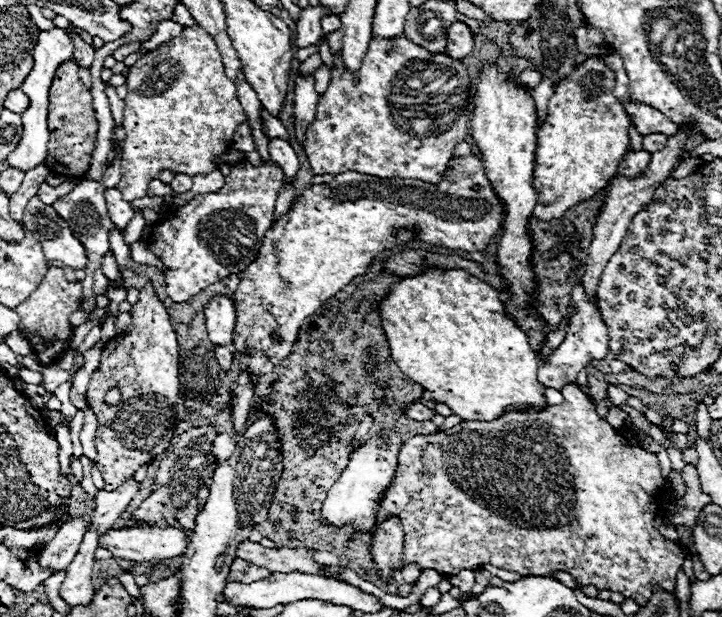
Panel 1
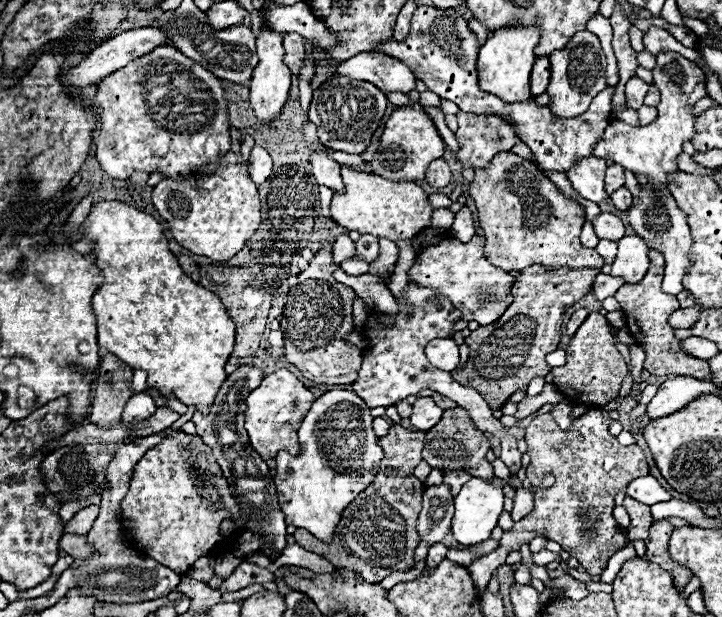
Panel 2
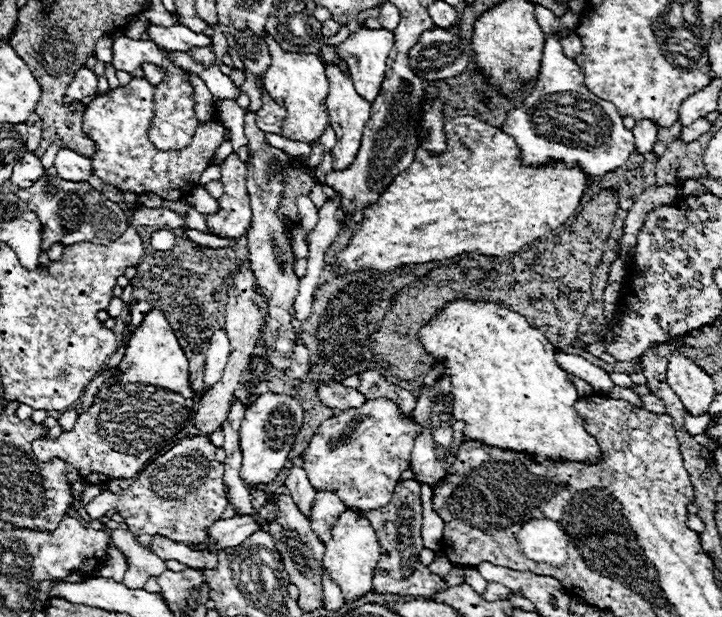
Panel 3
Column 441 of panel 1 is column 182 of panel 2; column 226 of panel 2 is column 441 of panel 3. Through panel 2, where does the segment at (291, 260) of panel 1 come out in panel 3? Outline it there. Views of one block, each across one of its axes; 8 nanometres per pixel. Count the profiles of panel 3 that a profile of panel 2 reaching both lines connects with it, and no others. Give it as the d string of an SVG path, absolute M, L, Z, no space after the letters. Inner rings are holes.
M458 116L444 122L444 132L446 150L442 154L432 156L418 148L414 162L394 178L374 206L364 210L366 220L356 224L350 244L338 256L342 268L354 272L360 268L376 268L384 272L402 264L424 264L430 260L452 258L462 252L506 256L564 224L580 204L586 188L586 174L582 168L566 168L562 164L546 168L522 166L518 162L516 142L500 128L474 116Z

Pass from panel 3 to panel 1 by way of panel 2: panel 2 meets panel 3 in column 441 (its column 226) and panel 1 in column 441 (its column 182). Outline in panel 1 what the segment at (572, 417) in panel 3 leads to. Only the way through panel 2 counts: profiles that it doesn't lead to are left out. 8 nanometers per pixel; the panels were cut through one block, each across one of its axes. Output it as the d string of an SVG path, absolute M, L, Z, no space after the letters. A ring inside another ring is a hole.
M430 270L420 276L408 276L392 286L382 302L380 314L398 368L432 392L434 402L446 404L462 420L490 422L500 418L506 406L532 406L530 410L538 412L546 408L546 386L536 378L540 358L532 350L528 334L508 318L498 292L486 282L464 270Z

